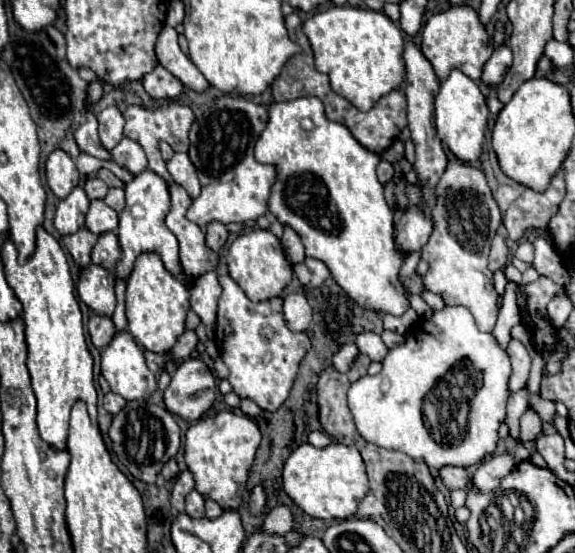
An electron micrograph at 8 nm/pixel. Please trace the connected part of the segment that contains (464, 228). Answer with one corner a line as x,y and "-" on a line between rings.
450,158
444,174
434,186
436,204
424,204
422,190
422,180
406,184
408,208
422,206
422,212
432,220
434,226
428,244
422,248
422,260
428,262
428,272
422,278
424,288
440,294
444,304
466,306
472,312
478,328
492,332
498,316
498,306
492,272
488,270
488,252
490,238
496,234
496,228
502,222
502,214
496,200
492,198
486,174
472,164

